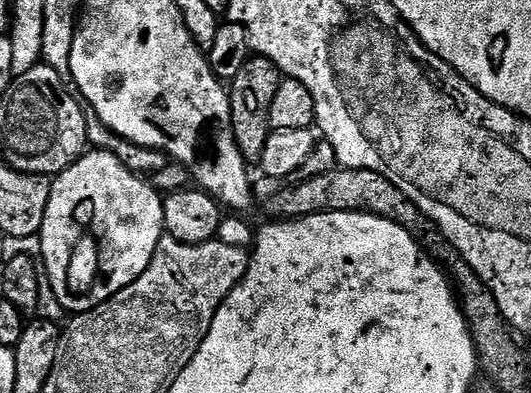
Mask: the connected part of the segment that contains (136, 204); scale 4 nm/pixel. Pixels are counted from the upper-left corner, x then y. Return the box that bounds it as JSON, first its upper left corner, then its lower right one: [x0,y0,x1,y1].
[41,151,165,315]

